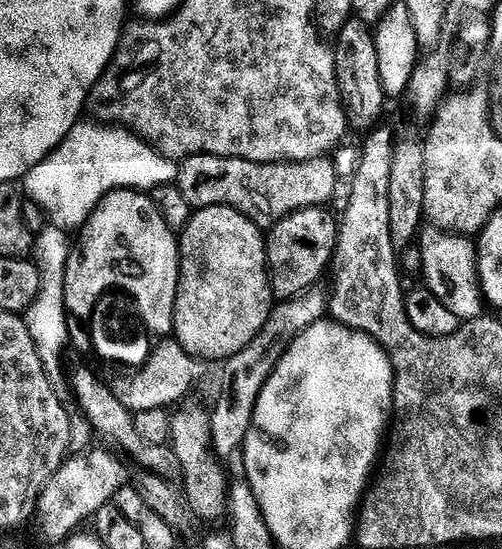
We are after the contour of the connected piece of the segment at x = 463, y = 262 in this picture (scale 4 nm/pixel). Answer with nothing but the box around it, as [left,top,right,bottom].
[417,224,485,321]

